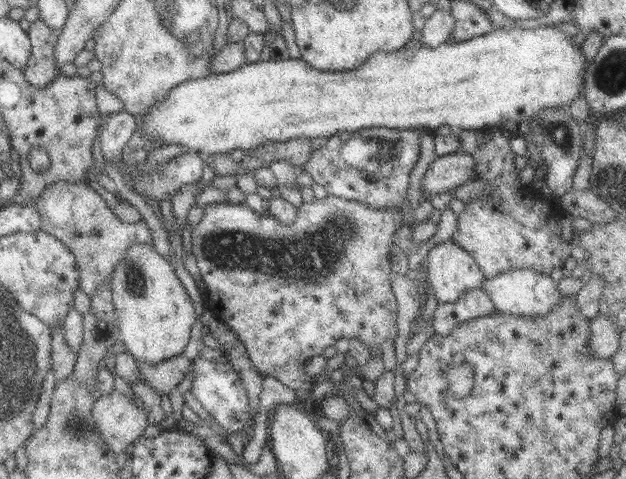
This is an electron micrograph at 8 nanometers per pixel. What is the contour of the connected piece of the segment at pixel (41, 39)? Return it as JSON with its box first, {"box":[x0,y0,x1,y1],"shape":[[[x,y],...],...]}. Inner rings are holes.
{"box":[23,20,60,88],"shape":[[[41,20],[32,23],[31,30],[28,30],[31,56],[23,73],[25,79],[36,88],[46,88],[60,74],[60,68],[54,62],[59,34],[59,30],[52,30]]]}

